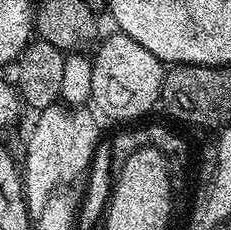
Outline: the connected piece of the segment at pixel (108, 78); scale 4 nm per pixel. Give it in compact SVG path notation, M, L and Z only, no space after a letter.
M115 31L102 45L97 45L98 53L92 56L92 88L90 100L106 116L122 122L134 122L137 116L150 112L161 101L164 64L144 50L140 42Z

